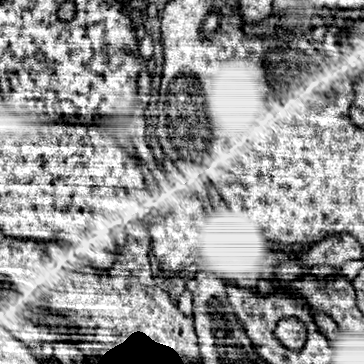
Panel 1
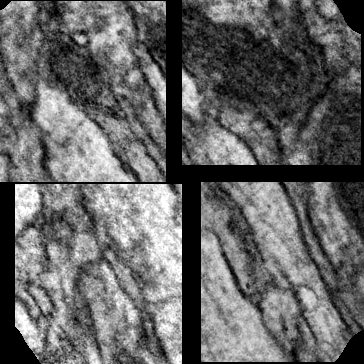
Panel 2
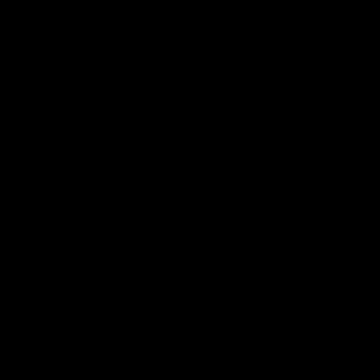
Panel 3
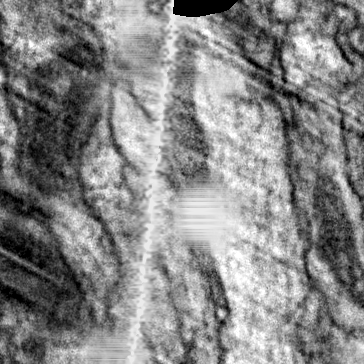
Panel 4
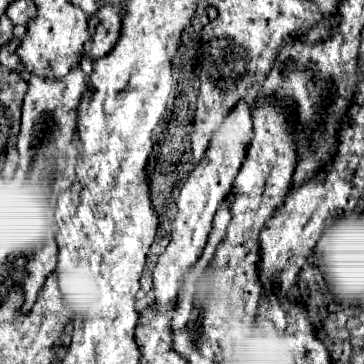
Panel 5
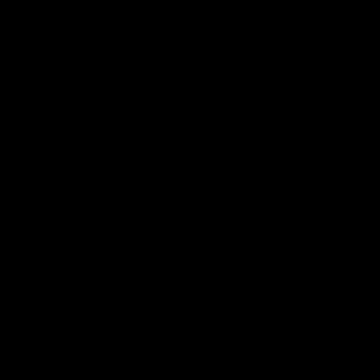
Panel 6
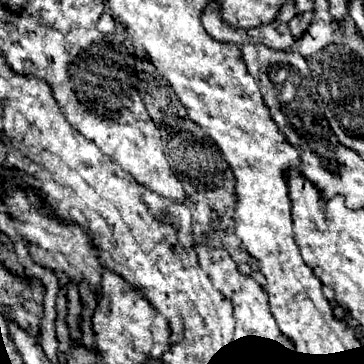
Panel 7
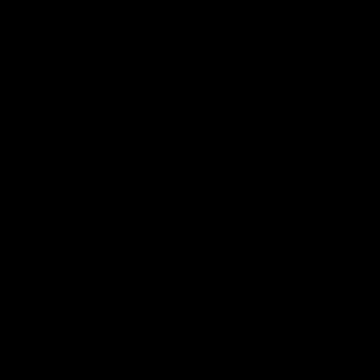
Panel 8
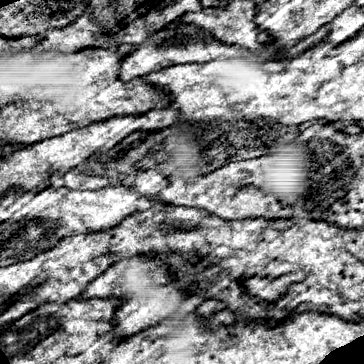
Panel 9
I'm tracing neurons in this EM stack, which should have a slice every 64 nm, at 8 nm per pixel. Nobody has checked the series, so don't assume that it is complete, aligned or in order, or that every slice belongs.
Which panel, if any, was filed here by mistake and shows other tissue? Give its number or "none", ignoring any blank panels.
1

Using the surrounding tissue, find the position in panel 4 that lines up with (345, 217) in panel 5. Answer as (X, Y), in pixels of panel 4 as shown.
(18, 207)

